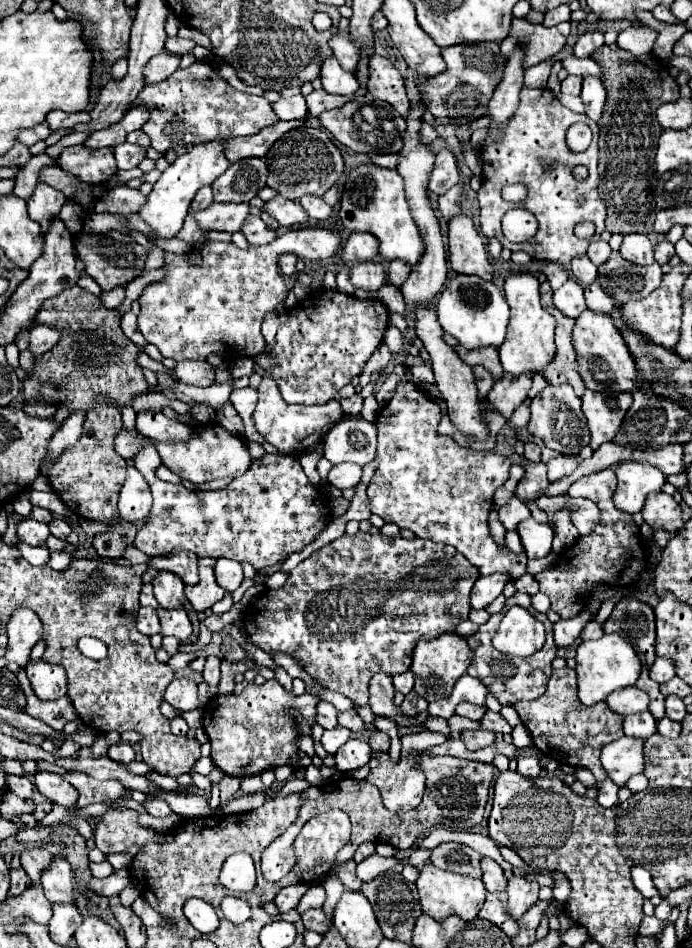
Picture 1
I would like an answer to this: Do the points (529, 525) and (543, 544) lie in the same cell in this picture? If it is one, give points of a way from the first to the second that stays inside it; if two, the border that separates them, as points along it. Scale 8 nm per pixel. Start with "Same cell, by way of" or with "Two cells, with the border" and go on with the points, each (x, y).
Same cell, by way of (537, 535)

